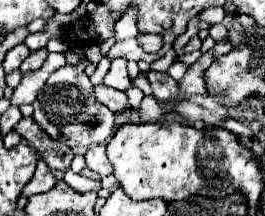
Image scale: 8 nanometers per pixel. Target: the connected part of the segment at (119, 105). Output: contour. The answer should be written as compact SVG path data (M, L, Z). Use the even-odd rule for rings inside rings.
M98 86L94 92L96 92L96 100L98 100L98 102L102 102L104 106L108 106L114 114L118 114L118 112L122 112L122 110L132 108L132 106L130 106L130 102L128 102L128 96L126 96L126 94L122 94L122 92L118 92L118 90L114 90L114 88Z

